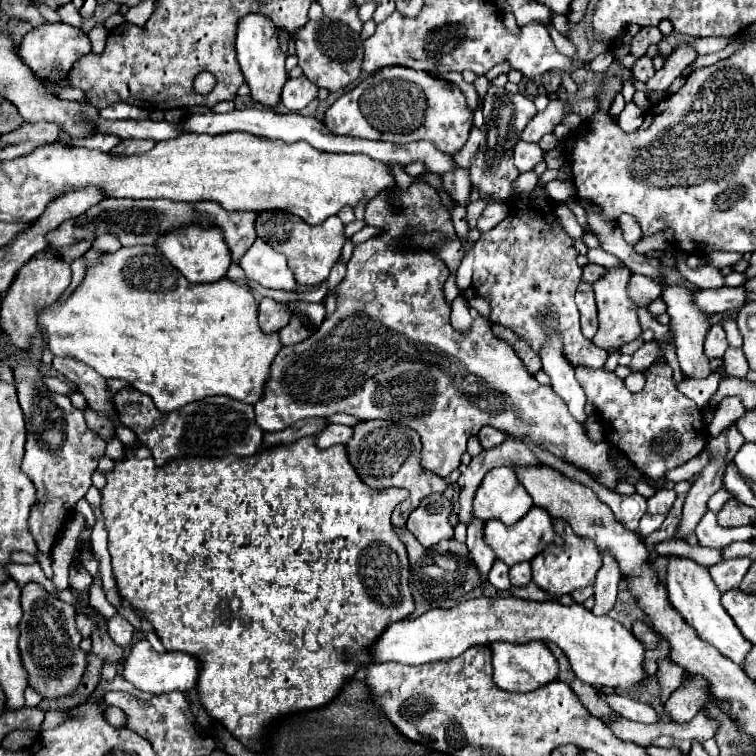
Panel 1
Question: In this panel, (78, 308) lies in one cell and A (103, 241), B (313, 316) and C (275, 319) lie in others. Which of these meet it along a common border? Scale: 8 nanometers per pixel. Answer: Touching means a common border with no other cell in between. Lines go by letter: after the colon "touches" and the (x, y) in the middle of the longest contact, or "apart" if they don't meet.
A: touches (115, 251)
B: touches (279, 339)
C: touches (260, 325)

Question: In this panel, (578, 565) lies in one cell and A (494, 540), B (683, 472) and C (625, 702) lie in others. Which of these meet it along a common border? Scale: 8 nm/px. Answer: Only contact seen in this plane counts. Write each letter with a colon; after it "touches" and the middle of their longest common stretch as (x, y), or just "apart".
A: touches (552, 543)
B: apart
C: apart

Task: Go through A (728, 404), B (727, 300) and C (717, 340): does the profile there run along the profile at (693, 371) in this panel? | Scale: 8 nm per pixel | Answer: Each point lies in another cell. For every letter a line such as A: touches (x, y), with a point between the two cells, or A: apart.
A: apart
B: touches (696, 305)
C: touches (703, 344)

